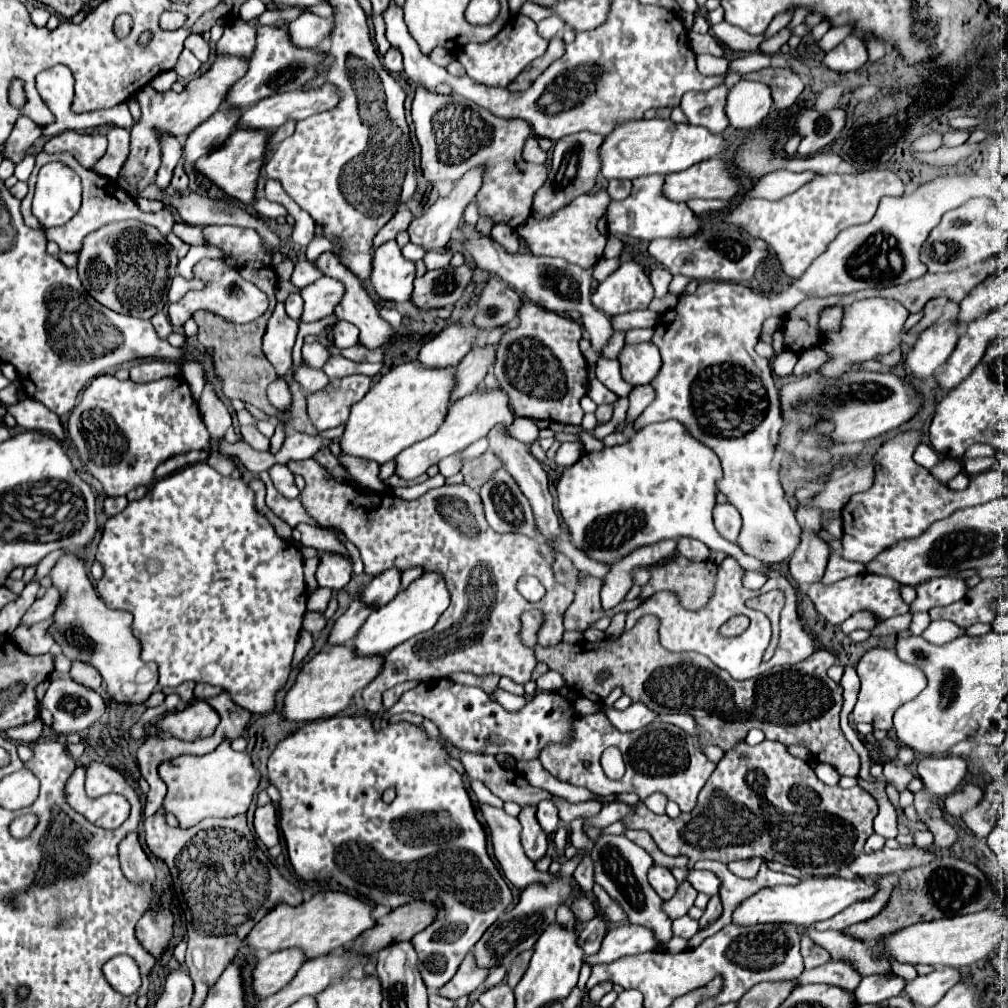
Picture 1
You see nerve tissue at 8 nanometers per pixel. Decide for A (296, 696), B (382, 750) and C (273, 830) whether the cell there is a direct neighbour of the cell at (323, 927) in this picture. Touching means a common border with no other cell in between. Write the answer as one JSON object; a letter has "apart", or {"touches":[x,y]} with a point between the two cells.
{"A":"apart","B":{"touches":[361,898]},"C":"apart"}

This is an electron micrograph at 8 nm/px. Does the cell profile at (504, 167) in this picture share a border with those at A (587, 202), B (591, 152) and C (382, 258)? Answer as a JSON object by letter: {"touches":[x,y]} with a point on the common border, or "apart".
{"A":{"touches":[522,223]},"B":{"touches":[536,192]},"C":"apart"}

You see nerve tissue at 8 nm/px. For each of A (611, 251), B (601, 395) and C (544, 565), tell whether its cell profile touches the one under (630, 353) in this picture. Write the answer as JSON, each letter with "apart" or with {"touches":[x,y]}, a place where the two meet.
{"A":"apart","B":"apart","C":"apart"}

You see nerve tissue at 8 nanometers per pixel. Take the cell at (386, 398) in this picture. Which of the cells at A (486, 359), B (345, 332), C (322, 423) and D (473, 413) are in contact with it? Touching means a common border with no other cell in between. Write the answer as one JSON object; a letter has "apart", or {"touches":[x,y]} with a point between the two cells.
{"A":{"touches":[454,386]},"B":"apart","C":{"touches":[358,400]},"D":{"touches":[428,436]}}

